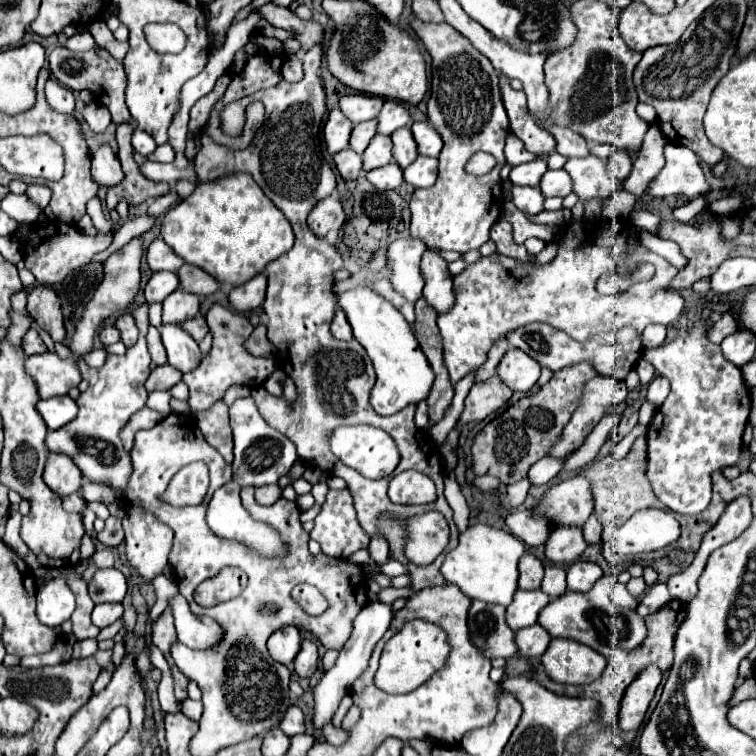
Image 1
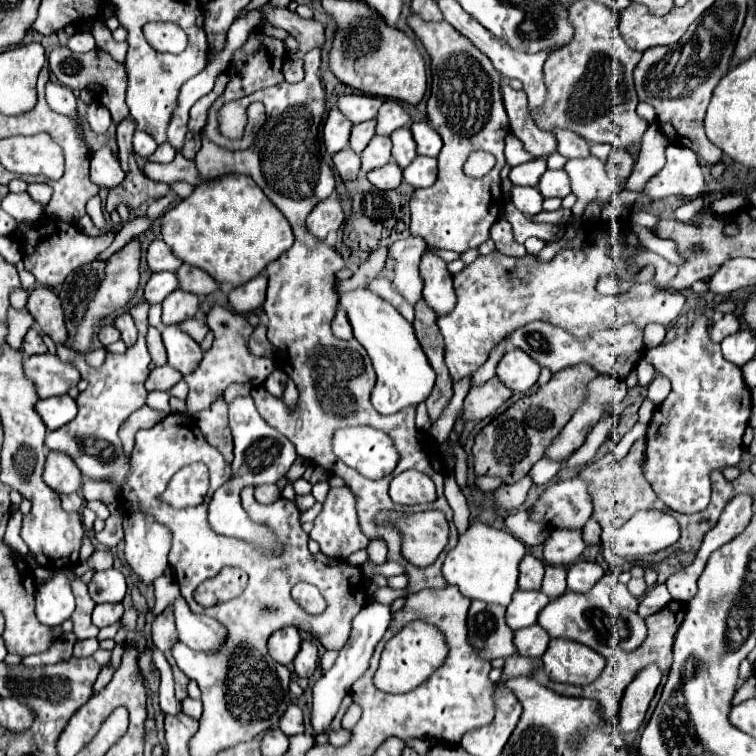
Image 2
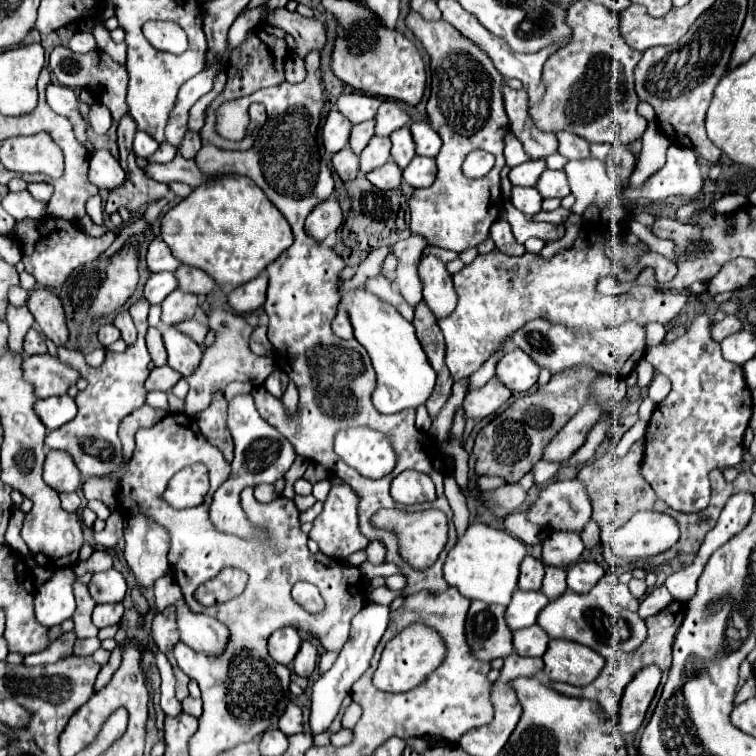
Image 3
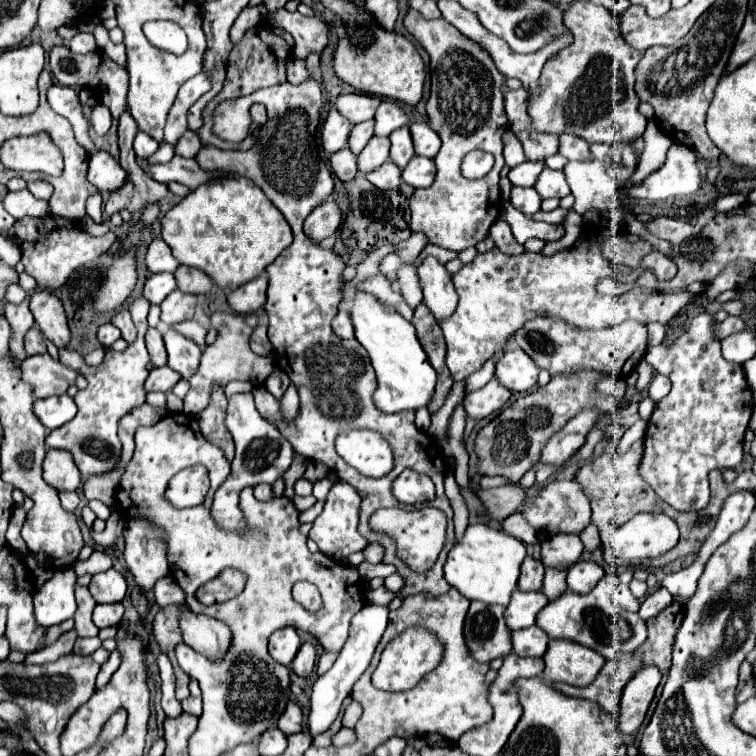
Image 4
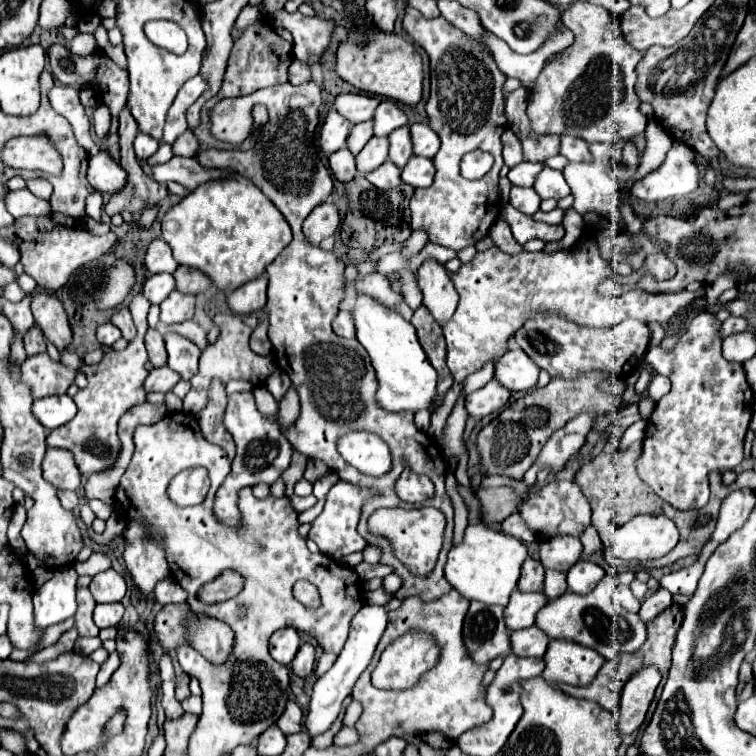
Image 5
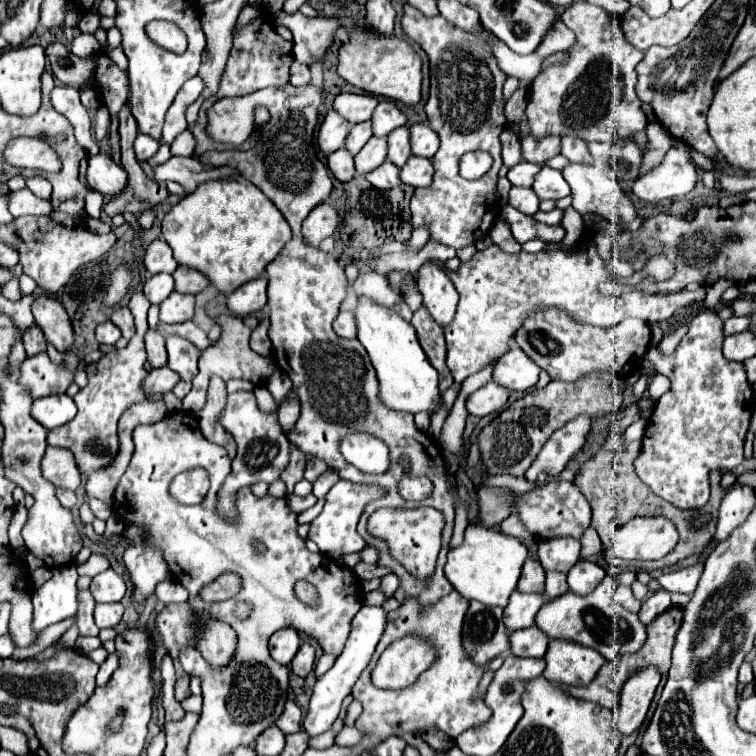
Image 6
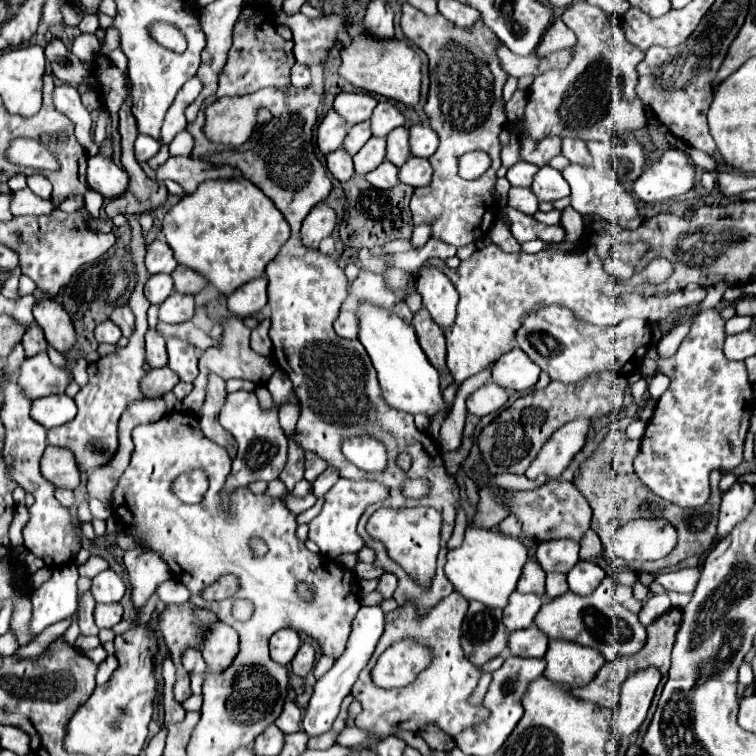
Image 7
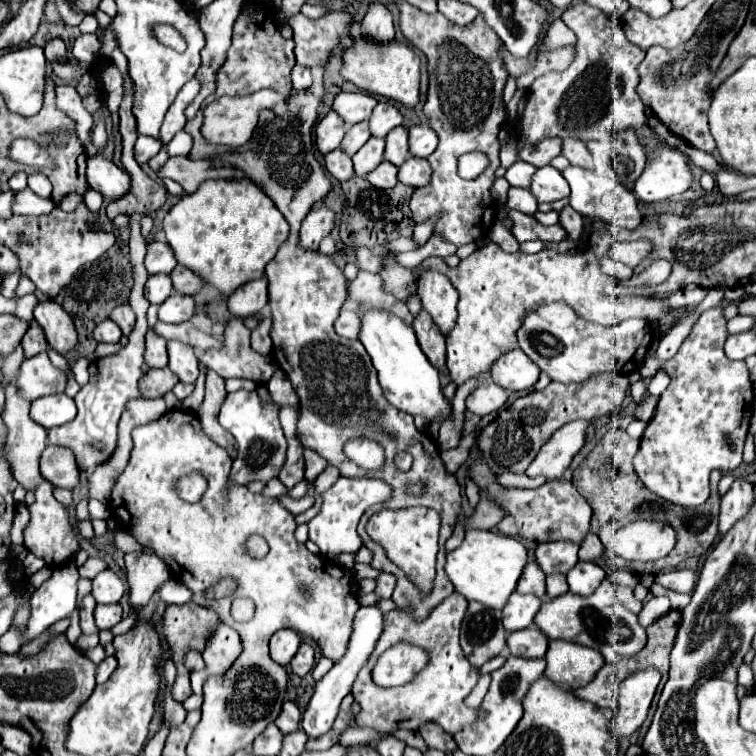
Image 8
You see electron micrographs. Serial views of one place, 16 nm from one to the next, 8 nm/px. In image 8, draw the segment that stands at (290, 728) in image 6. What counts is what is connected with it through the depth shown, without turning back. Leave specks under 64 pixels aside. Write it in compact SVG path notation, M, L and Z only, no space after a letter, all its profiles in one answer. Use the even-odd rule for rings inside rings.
M286 700L286 702L282 704L282 712L280 712L280 716L274 720L274 724L276 724L284 734L296 732L298 726L300 726L300 710L298 710L298 706L296 706L294 702Z

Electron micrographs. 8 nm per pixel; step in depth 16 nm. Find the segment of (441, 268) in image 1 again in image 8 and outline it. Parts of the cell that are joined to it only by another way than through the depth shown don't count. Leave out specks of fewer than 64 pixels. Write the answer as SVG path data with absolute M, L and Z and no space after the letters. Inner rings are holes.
M428 270L420 278L418 296L422 300L422 310L426 310L432 316L440 334L448 336L448 332L454 328L456 316L458 316L456 314L458 296L456 296L456 288L452 288L452 282L444 276L440 276L438 272Z

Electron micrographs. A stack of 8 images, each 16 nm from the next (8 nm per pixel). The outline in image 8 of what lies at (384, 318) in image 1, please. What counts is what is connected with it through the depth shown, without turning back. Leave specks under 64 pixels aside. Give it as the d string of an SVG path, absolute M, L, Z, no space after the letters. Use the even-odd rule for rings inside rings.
M364 310L360 318L360 342L368 350L374 368L378 370L378 380L386 400L406 414L424 416L428 422L442 424L450 420L452 404L442 394L438 372L420 350L412 326L404 324L398 316L384 310Z

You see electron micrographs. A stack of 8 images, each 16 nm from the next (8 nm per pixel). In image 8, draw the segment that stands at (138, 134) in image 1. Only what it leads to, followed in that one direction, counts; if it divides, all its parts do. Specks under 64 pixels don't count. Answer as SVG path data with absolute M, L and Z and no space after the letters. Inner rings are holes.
M138 136L136 140L136 162L142 166L142 164L148 164L150 158L154 158L162 148L162 142L158 138L152 138L152 136Z

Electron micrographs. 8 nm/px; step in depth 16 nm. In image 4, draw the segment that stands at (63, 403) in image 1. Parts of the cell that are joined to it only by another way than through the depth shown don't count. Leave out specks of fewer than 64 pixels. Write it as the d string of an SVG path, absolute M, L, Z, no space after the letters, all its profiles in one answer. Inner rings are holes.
M68 394L50 396L34 402L34 414L48 430L54 430L76 416L76 404Z

